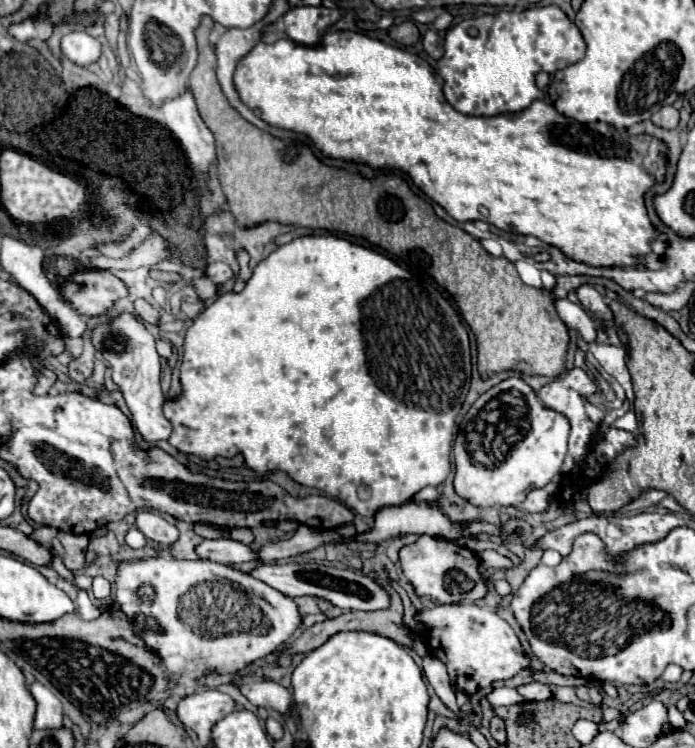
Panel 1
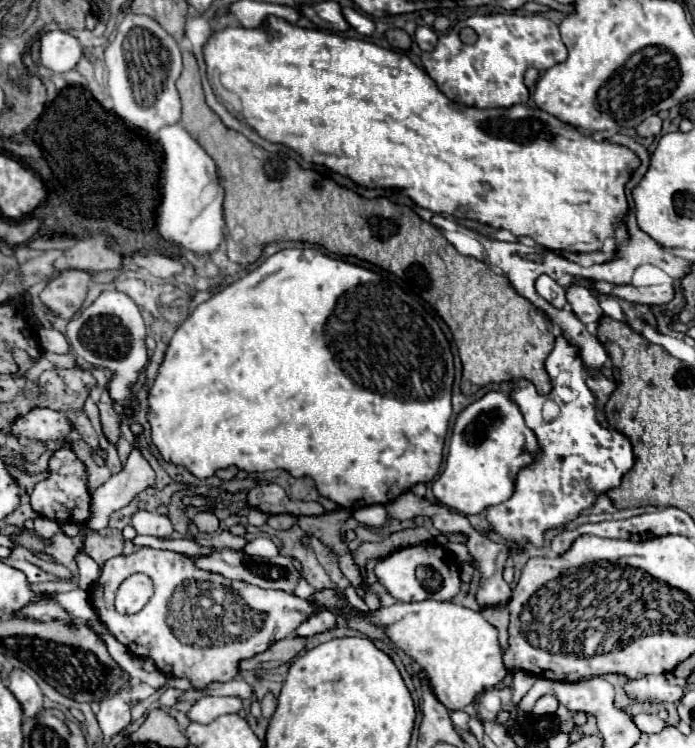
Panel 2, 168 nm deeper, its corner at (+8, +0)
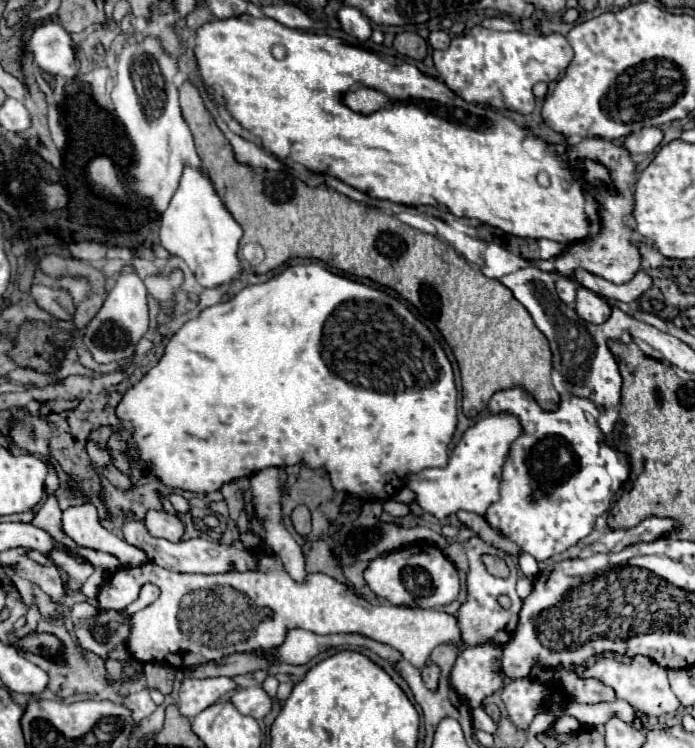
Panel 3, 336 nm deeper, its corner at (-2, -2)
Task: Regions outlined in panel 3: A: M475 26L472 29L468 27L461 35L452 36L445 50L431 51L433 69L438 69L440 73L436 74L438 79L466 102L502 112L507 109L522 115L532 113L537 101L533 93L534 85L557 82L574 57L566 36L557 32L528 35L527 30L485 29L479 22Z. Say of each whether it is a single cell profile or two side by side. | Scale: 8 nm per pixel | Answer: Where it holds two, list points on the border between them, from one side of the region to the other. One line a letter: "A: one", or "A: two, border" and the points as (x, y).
A: one

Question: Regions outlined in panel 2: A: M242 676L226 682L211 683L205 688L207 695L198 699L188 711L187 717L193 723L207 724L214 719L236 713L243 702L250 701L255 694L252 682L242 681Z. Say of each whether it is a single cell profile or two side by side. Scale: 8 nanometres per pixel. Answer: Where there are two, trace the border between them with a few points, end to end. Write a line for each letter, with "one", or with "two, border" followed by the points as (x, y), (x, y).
A: two, border (207, 694), (238, 696), (245, 701)

